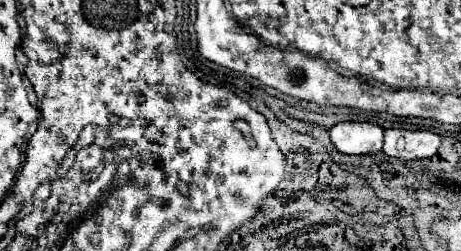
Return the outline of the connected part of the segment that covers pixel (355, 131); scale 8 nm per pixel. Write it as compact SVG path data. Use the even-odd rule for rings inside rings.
M339 123L329 131L331 143L345 155L379 153L383 147L383 129L375 123Z

